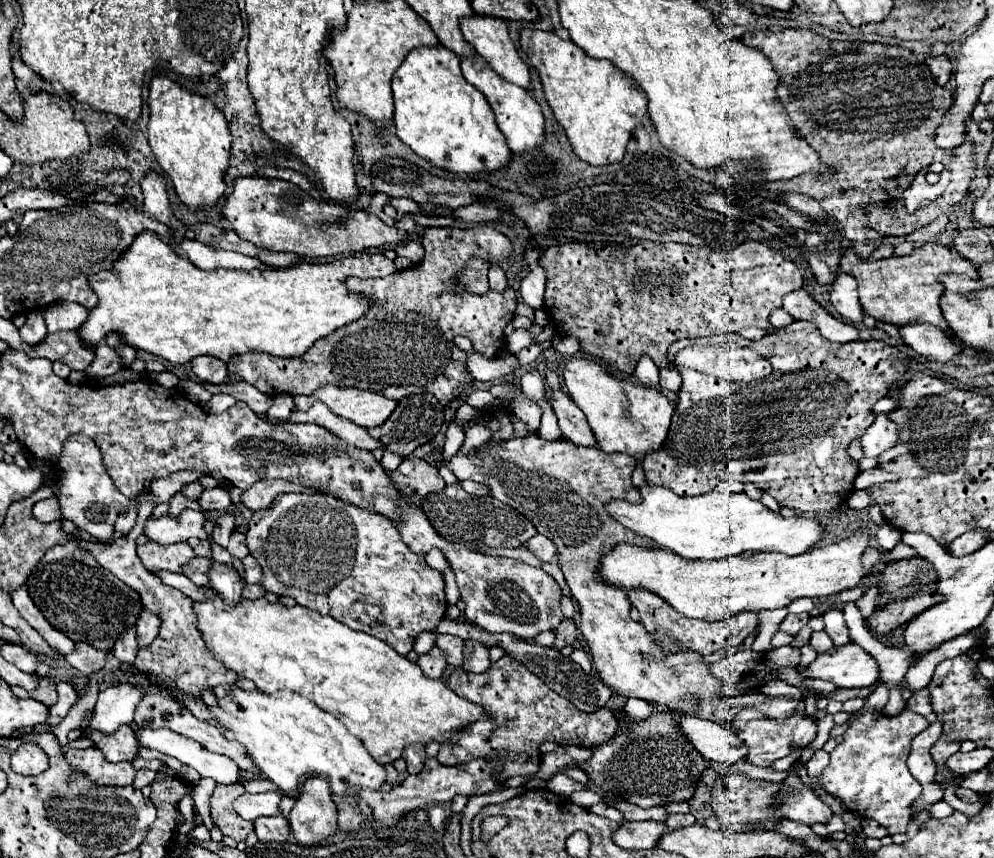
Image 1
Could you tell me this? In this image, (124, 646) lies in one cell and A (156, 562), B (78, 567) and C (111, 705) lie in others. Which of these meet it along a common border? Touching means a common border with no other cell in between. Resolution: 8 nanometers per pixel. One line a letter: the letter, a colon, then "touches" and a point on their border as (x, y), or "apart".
A: apart
B: touches (121, 636)
C: apart

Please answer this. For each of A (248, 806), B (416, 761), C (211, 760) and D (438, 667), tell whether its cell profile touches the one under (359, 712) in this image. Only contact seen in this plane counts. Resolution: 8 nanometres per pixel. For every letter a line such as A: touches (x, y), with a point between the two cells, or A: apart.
A: apart
B: touches (410, 745)
C: apart
D: touches (425, 675)

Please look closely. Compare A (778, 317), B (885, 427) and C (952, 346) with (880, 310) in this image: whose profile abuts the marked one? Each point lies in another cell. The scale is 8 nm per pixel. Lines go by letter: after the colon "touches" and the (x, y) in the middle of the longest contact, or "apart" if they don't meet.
A: apart
B: apart
C: touches (927, 323)

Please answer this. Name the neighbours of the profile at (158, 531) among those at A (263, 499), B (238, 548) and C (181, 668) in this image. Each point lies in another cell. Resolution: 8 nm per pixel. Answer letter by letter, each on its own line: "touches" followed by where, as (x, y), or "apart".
A: apart
B: apart
C: touches (144, 524)

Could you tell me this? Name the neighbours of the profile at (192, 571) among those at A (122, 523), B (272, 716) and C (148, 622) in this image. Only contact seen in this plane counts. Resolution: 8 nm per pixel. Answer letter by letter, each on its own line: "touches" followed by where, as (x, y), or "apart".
A: apart
B: apart
C: apart

